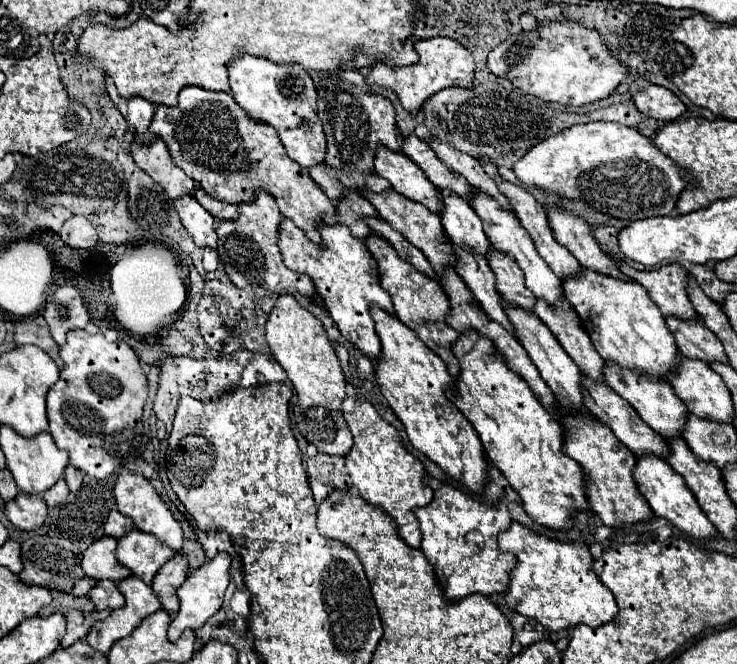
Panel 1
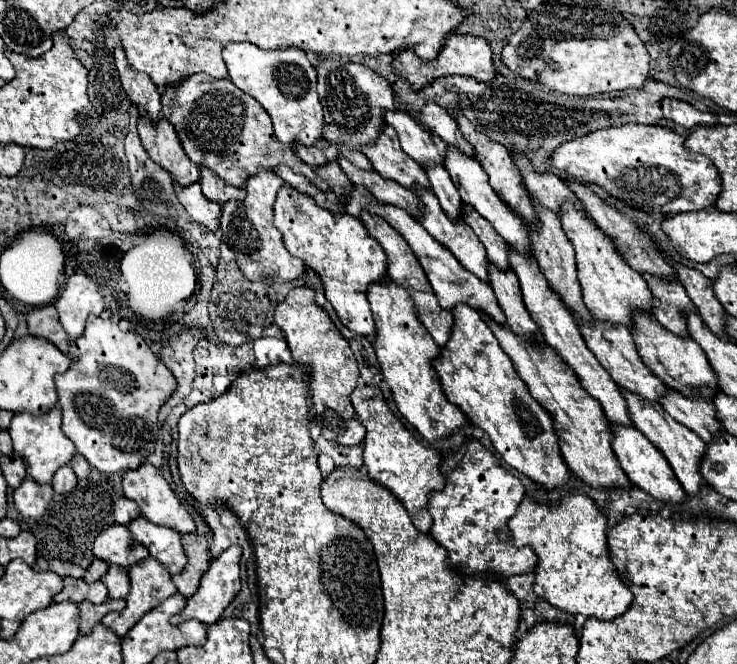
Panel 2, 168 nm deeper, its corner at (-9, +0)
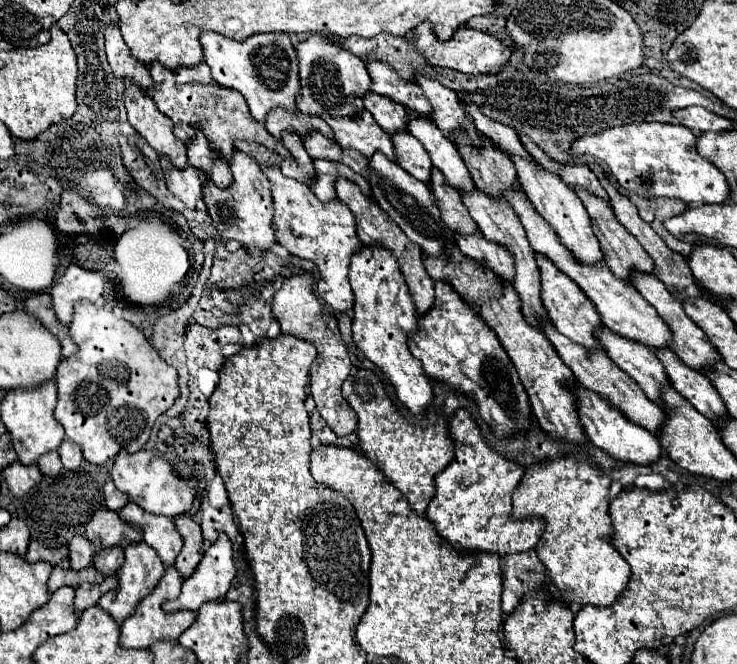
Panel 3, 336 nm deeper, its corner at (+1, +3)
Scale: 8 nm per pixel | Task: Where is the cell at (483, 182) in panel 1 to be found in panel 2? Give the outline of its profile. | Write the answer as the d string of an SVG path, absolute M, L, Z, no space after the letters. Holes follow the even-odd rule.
M426 103L426 107L422 107L422 117L420 117L422 125L428 127L430 131L434 131L438 137L442 137L448 145L456 145L460 151L464 151L466 155L474 155L474 149L470 147L470 143L462 137L456 121L450 117L450 113L446 113L442 107L438 107L436 103Z

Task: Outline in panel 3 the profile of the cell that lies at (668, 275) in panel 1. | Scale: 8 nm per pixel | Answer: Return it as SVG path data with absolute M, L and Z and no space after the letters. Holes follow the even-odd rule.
M520 136L520 140L522 140L522 142L526 144L526 148L532 152L532 158L536 160L536 164L538 164L540 168L544 168L544 170L548 170L548 172L554 172L554 174L560 176L562 182L568 184L570 188L576 188L576 186L586 188L586 190L590 190L594 196L602 198L604 202L610 202L610 198L608 198L606 190L602 188L600 180L596 178L596 174L594 174L588 166L584 166L584 164L558 164L558 162L554 162L554 160L548 160L548 156L544 156L544 152L540 152L540 150L536 148L536 144L532 144L532 142L528 140L528 136Z

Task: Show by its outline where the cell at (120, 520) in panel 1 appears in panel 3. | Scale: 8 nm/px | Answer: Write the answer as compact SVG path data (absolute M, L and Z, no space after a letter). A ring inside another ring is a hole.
M108 480L106 486L104 486L104 500L106 500L106 508L108 508L108 510L114 510L114 512L118 512L120 508L124 508L124 506L130 502L128 496L124 496L124 494L112 484L112 480Z

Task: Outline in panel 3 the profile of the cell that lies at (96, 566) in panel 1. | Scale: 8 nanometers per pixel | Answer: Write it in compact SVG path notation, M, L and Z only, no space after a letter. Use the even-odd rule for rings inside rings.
M98 510L86 524L86 538L96 546L100 544L102 548L126 548L140 542L140 532L136 532L136 528L132 528L130 524L124 524L118 518L118 512Z

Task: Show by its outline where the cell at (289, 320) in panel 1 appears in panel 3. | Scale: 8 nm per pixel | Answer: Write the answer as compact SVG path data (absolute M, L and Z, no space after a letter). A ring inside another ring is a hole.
M300 274L300 276L292 276L284 280L282 288L274 294L272 316L278 320L282 334L306 340L316 346L318 356L310 368L310 394L316 402L316 410L320 412L320 416L326 420L326 424L336 436L352 434L356 430L356 414L340 394L340 386L348 378L352 364L350 364L346 346L340 340L336 318L332 314L326 314L318 298L312 294L310 274Z

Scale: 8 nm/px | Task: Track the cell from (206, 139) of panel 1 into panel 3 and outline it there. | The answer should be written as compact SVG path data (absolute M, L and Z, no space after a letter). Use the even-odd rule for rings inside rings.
M152 64L150 74L154 80L154 86L150 90L152 100L156 102L158 110L172 118L174 122L174 136L182 140L184 144L192 142L196 138L196 132L202 130L212 146L212 152L218 158L232 160L232 154L236 152L234 140L252 140L258 144L264 144L266 148L278 152L284 160L290 160L292 154L276 140L262 124L256 124L248 112L248 104L240 92L230 90L230 88L218 88L214 78L210 76L210 68L206 64L200 64L196 68L178 68L178 70L168 70L162 68L162 64ZM214 90L220 90L222 96L214 94ZM194 124L194 126L192 126Z

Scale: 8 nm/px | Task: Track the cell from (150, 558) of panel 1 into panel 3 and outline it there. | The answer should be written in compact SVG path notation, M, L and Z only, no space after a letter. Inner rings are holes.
M128 502L118 514L124 522L142 530L142 540L156 550L156 554L160 556L166 568L174 564L178 552L182 550L182 540L180 534L176 534L176 526L172 518L148 514L132 502Z

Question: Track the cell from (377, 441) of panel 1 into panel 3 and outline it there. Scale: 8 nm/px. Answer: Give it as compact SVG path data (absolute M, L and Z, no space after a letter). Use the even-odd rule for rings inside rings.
M356 370L342 384L342 396L358 416L358 440L362 454L402 492L416 514L424 514L434 496L432 480L454 458L454 442L448 438L446 420L440 418L432 428L420 428L404 420L392 400L386 396L384 384L370 370Z

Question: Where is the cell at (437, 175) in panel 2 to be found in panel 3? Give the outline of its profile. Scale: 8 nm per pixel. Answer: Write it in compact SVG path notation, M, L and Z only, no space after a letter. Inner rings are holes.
M398 132L392 136L394 148L396 148L396 162L406 172L410 172L414 178L430 186L430 174L432 174L432 162L424 146L410 134L410 132Z

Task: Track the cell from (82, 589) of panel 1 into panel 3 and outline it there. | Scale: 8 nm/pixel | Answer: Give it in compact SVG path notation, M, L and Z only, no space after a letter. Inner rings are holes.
M74 536L72 542L70 542L70 564L72 564L72 570L88 568L88 564L92 564L94 558L96 558L94 544L88 544L88 540L84 540L84 536Z

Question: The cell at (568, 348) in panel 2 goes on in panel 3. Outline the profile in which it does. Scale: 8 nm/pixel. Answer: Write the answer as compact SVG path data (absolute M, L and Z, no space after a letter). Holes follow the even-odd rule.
M476 190L472 196L464 196L462 194L462 200L470 212L470 216L476 220L476 224L480 224L480 230L484 234L484 238L488 242L496 242L500 246L504 246L510 256L514 258L514 264L516 264L516 278L512 282L516 294L520 296L520 302L522 302L522 314L526 318L526 322L538 330L544 330L542 324L544 322L550 322L550 316L542 304L542 298L540 298L540 292L542 292L542 284L540 284L540 268L536 264L536 252L532 250L528 238L526 238L526 232L516 216L516 212L512 210L512 206L506 202L506 200L494 200L486 194L482 194L480 190Z

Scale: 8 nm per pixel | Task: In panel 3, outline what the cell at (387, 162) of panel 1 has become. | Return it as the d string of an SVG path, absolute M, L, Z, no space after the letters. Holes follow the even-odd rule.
M368 110L360 112L360 116L344 120L328 116L326 122L332 126L336 142L342 148L354 148L366 158L370 158L374 152L382 152L390 160L396 160L392 138L378 126L378 122Z

